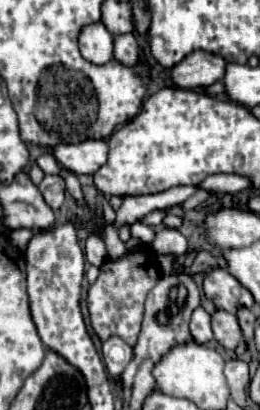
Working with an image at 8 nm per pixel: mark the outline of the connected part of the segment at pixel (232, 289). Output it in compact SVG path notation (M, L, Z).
M213 268L203 280L205 296L221 310L237 312L241 308L241 282L225 268Z

